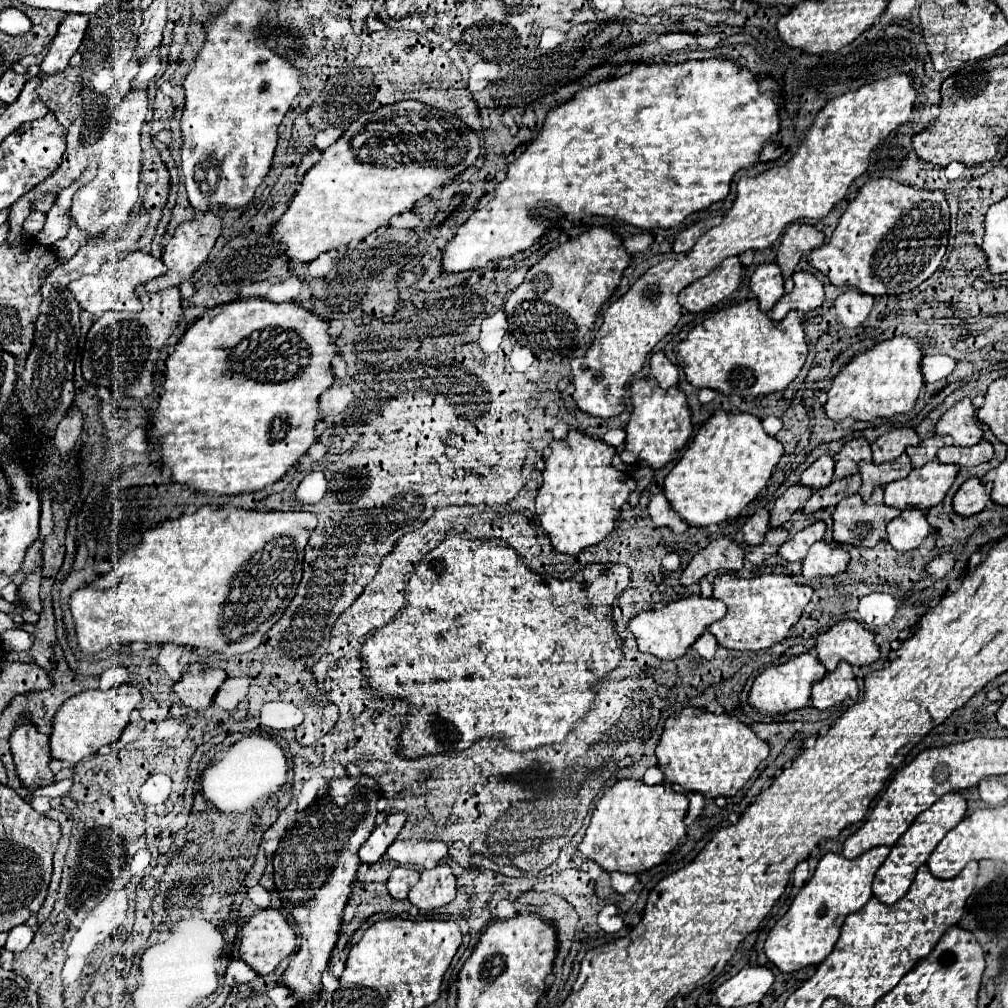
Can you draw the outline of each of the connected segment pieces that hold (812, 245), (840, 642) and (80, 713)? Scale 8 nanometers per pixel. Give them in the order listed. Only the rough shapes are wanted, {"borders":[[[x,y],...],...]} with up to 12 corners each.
{"borders":[[[795,222],[777,250],[777,266],[785,292],[793,290],[791,276],[799,258],[823,246],[823,232]],[[841,620],[817,636],[817,658],[833,672],[841,660],[879,658],[875,634]],[[139,688],[85,690],[53,718],[51,758],[77,764],[111,744]]]}

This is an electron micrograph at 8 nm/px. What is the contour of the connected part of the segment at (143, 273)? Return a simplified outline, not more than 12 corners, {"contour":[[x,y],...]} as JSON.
{"contour":[[137,250],[71,282],[79,306],[97,318],[135,310],[137,284],[167,268]]}

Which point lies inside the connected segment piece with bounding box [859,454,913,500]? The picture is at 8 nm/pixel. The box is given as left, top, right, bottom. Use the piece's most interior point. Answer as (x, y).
(873, 474)

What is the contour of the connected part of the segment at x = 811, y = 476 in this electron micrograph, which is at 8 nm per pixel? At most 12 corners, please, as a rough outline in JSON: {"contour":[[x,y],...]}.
{"contour":[[817,458],[803,474],[801,484],[823,488],[833,480],[833,458]]}

